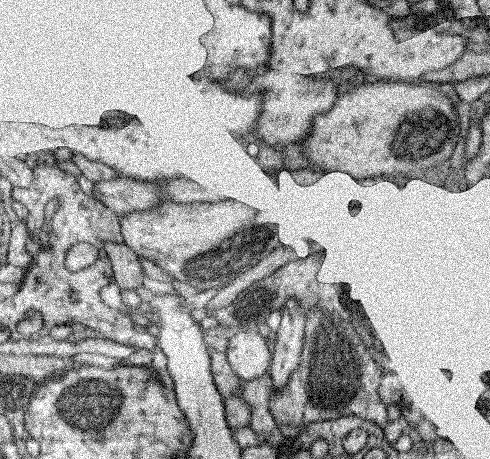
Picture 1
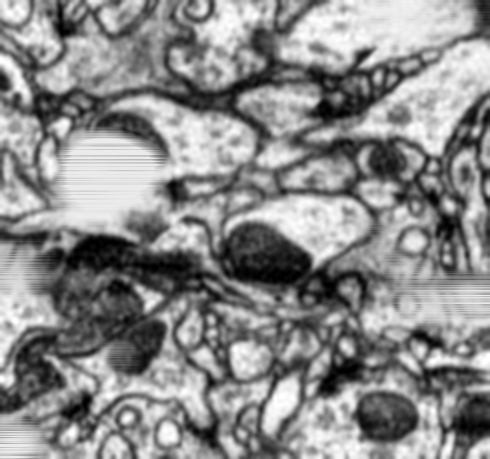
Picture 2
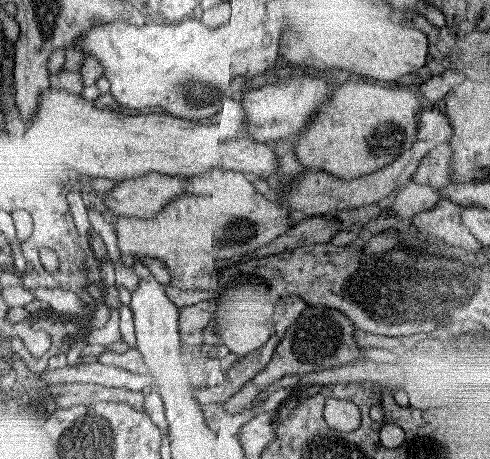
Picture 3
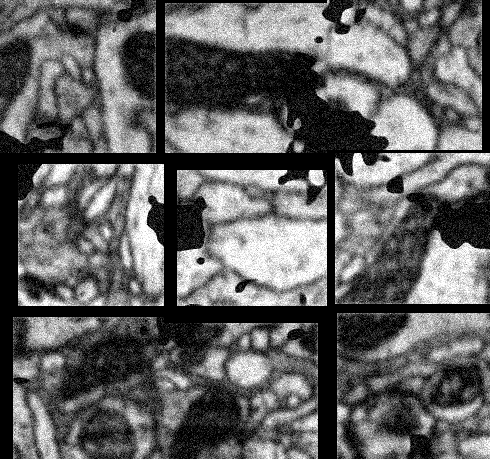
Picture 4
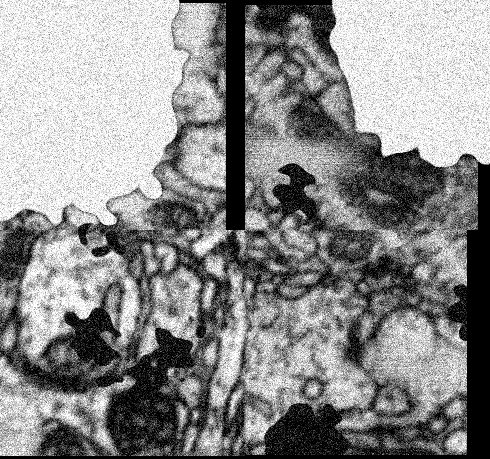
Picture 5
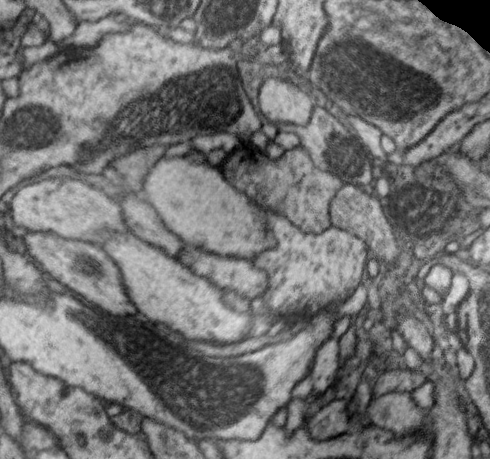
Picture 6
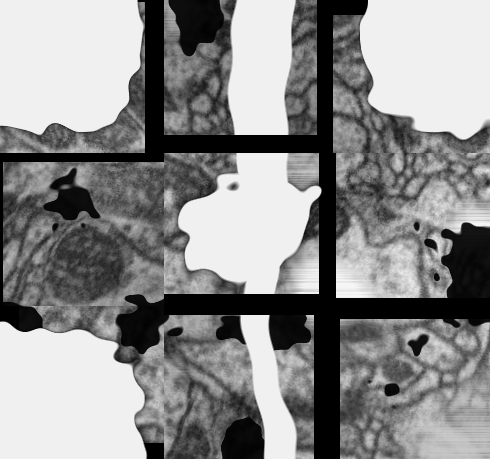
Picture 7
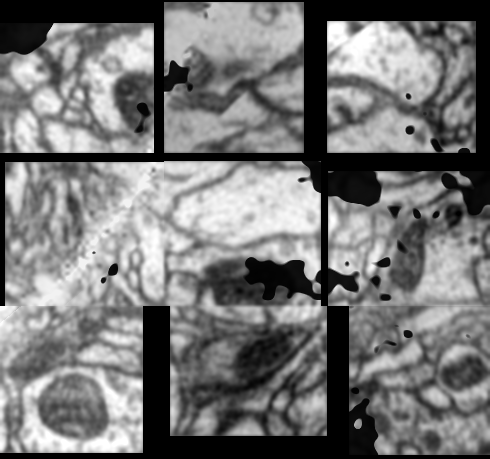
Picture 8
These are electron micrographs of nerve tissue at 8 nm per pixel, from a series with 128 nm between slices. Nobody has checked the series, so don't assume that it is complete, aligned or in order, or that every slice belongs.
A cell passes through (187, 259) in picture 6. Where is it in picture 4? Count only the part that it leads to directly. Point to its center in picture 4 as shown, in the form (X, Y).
(228, 203)

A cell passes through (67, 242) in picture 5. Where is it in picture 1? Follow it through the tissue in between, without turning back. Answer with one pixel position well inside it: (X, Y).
(343, 39)

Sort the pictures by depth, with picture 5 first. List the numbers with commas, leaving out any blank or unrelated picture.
5, 7, 2, 1, 3, 8, 4, 6

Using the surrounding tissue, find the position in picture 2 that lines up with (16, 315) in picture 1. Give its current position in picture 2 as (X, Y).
(462, 327)

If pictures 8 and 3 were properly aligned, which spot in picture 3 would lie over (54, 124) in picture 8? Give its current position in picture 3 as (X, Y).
(67, 114)

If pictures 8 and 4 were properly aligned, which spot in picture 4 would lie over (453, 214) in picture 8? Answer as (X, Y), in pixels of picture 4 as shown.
(462, 196)

